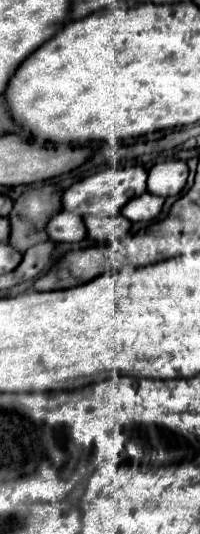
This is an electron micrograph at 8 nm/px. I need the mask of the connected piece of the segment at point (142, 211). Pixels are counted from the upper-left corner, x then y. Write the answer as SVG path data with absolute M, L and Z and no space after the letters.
M146 191L140 197L128 201L128 205L122 209L122 215L128 217L130 221L152 221L162 211L162 205L164 205L162 197L156 197Z

